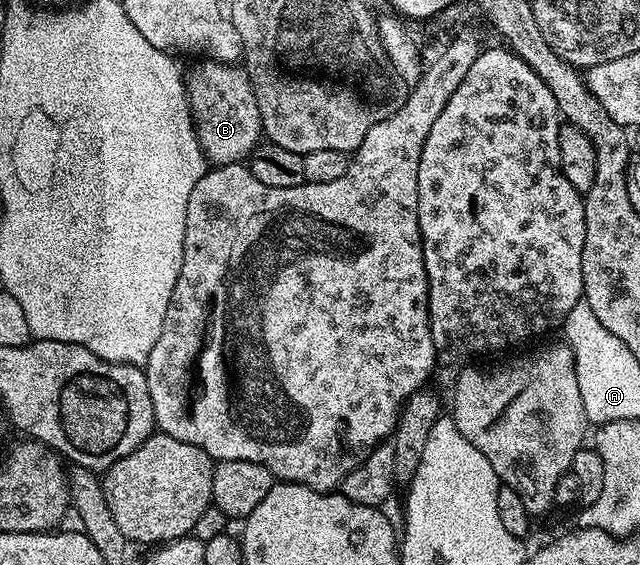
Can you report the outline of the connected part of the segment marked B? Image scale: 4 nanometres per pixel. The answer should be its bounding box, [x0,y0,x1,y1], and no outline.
[186,60,262,167]

